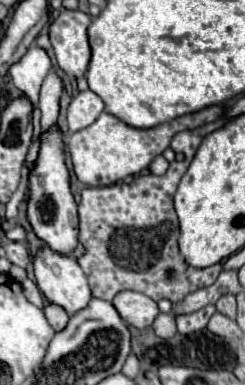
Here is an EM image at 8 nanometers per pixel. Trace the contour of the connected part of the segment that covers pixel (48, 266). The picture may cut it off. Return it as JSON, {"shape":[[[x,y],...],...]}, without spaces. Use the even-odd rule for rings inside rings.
{"shape":[[[44,246],[34,258],[34,274],[46,300],[64,308],[70,316],[86,308],[92,300],[86,276],[74,256],[60,256]]]}

